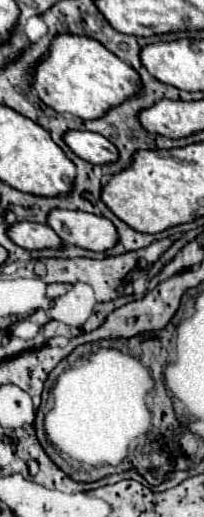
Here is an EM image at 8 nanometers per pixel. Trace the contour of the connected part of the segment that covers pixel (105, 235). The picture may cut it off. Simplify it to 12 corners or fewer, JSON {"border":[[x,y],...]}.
{"border":[[52,209],[46,221],[56,235],[90,251],[116,243],[106,217]]}

